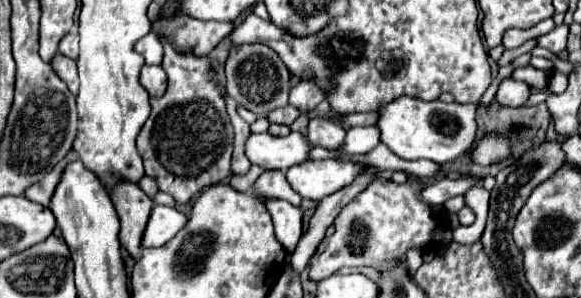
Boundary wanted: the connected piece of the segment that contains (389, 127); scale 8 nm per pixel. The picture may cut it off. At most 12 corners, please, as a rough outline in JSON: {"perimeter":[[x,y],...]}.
{"perimeter":[[401,96],[379,108],[381,142],[445,164],[477,134],[475,104]]}

